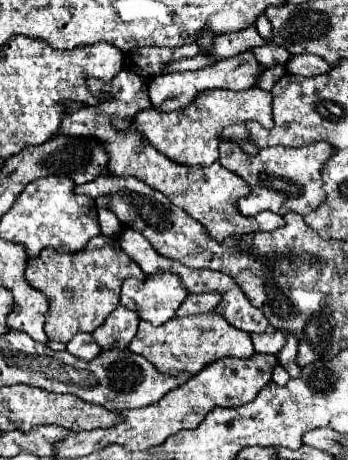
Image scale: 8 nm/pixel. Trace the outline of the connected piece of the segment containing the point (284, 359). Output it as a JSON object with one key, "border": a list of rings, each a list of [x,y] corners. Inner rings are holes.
{"border":[[[284,332],[284,334],[286,334],[286,344],[284,344],[284,348],[276,354],[276,358],[278,358],[280,366],[284,366],[284,368],[288,370],[288,374],[290,374],[292,378],[296,378],[296,376],[300,374],[300,366],[296,364],[298,342],[296,342],[294,334],[290,334],[290,332]]]}

